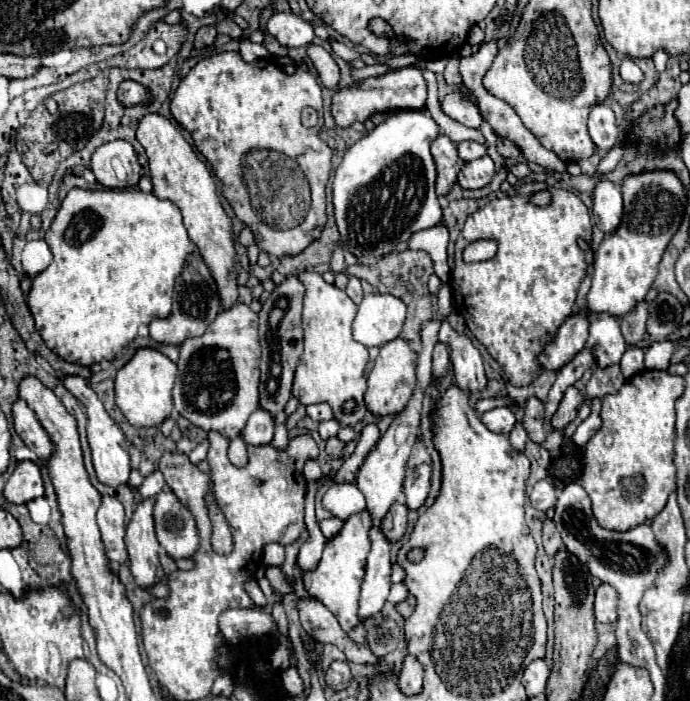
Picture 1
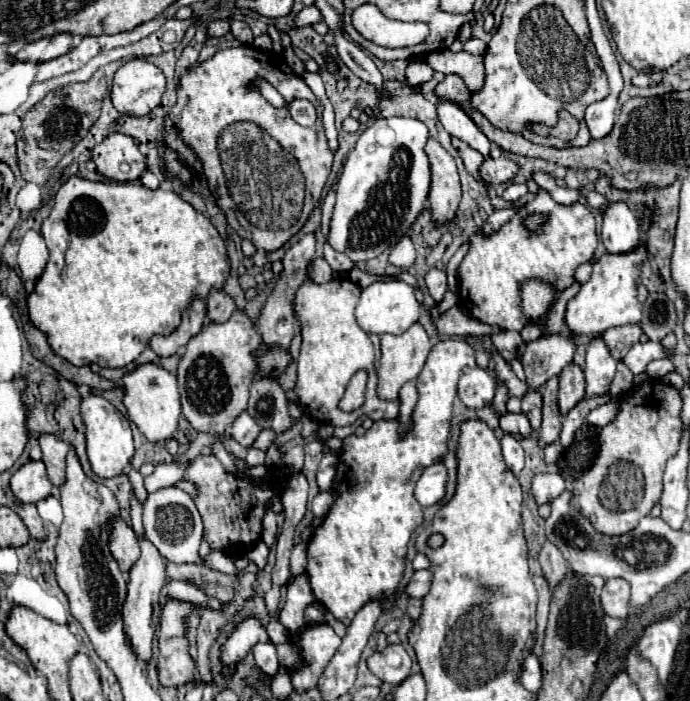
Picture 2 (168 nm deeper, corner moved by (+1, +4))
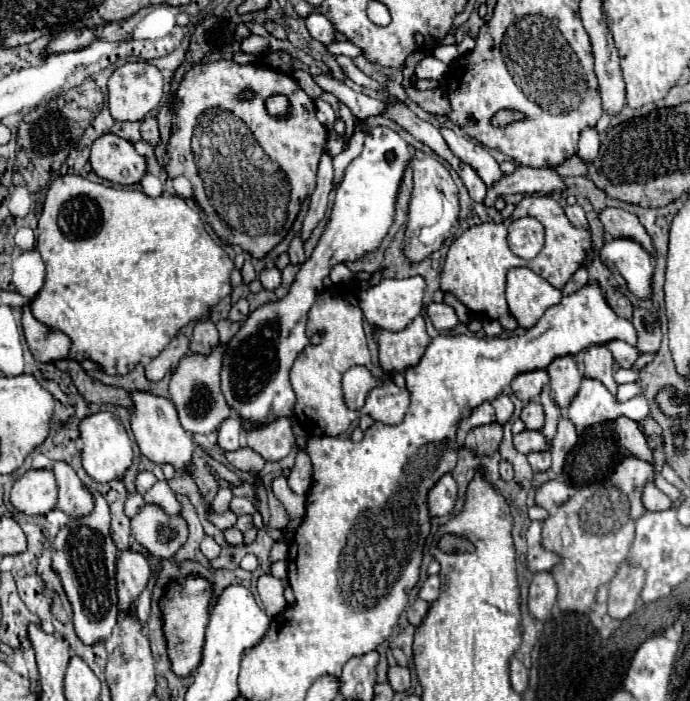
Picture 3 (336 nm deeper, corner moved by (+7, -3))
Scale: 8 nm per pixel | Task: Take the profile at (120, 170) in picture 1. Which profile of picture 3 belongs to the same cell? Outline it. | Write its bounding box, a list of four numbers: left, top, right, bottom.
[90,133,146,185]

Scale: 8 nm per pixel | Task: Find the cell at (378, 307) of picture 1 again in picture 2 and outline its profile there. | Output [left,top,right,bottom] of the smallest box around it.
[356,280,420,334]

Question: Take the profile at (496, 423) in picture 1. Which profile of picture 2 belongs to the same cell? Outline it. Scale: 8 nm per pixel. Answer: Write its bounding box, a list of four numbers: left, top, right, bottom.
[498,412,532,436]

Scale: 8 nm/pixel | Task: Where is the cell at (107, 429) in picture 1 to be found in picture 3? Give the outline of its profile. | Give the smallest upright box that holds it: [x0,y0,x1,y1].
[80,413,132,483]

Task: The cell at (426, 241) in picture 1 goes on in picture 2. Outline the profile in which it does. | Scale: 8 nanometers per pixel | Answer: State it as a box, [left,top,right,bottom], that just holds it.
[390,236,416,268]

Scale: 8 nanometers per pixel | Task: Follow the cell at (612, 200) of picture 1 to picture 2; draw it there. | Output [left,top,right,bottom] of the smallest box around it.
[600,202,640,254]

